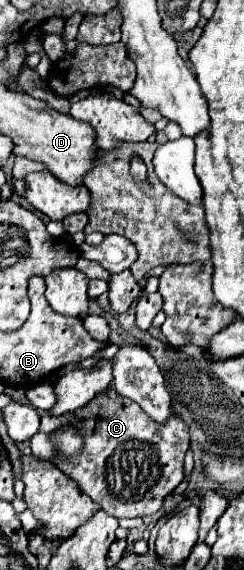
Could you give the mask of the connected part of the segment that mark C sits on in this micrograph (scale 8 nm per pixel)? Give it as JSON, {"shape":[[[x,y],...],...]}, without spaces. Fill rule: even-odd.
{"shape":[[[107,389],[99,393],[87,407],[79,409],[71,425],[79,425],[83,437],[87,437],[87,445],[79,457],[53,463],[63,467],[63,473],[67,473],[97,505],[101,505],[105,513],[111,513],[113,517],[153,515],[161,509],[163,499],[183,481],[183,457],[189,449],[189,431],[179,415],[167,421],[167,425],[155,425],[155,421],[151,421],[151,417],[147,417],[147,413],[143,413],[135,401],[119,397],[113,389]]]}

